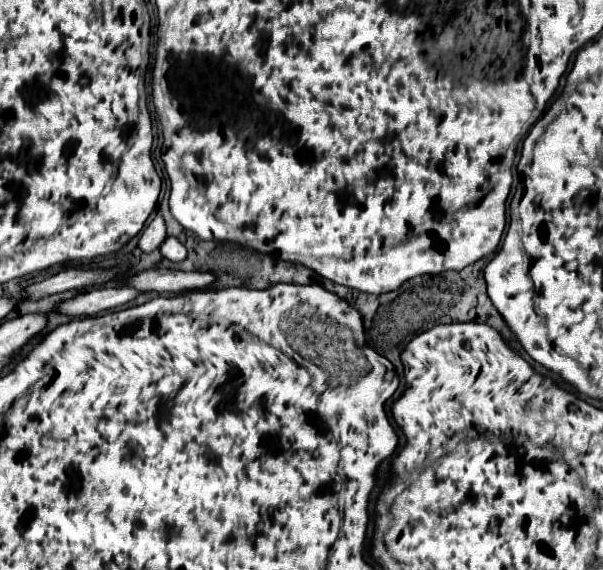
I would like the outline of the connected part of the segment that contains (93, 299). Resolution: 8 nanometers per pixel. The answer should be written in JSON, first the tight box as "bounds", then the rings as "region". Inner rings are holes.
{"bounds":[57,285,143,317],"region":[[[127,285],[101,287],[101,289],[87,291],[87,293],[79,293],[77,297],[59,303],[57,309],[65,315],[71,315],[71,317],[87,317],[87,315],[97,315],[107,309],[127,305],[129,301],[137,299],[139,295],[143,295],[143,291],[127,287]]]}

